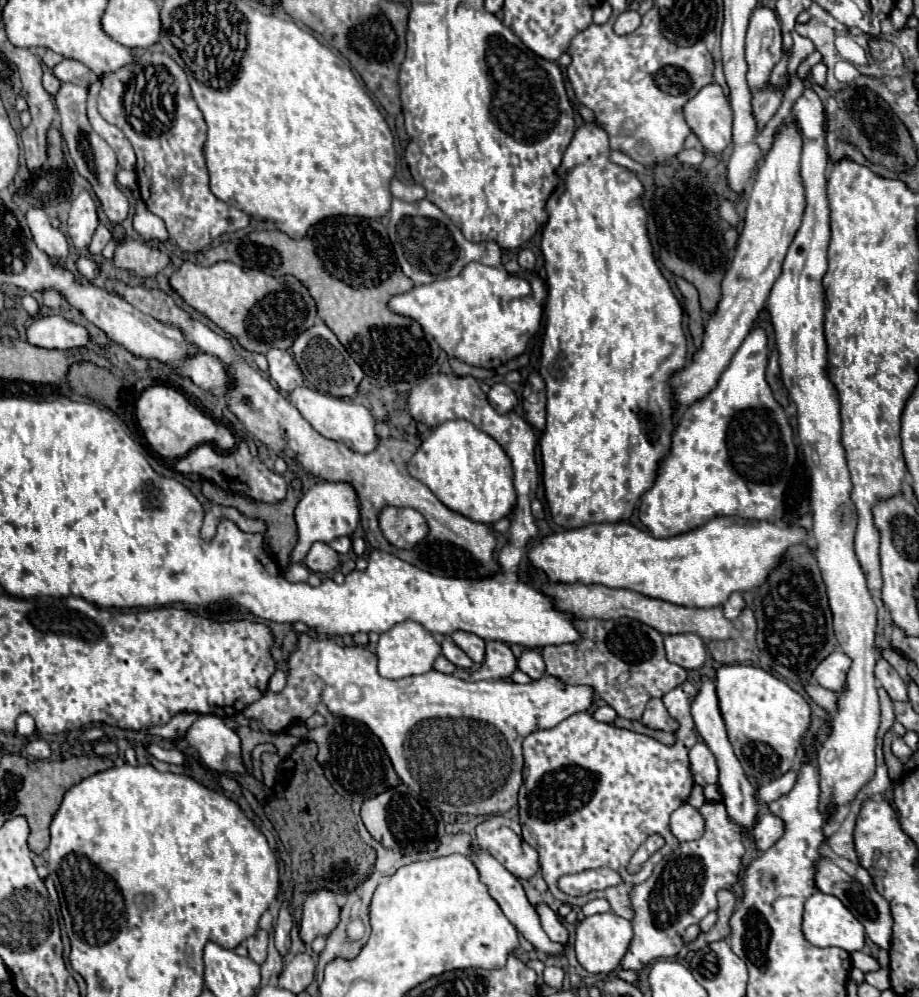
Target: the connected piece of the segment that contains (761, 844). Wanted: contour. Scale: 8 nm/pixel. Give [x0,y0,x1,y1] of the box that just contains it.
[752,813,784,851]

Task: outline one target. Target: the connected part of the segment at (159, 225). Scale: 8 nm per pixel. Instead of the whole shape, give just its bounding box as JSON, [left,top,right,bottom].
[132,199,168,243]

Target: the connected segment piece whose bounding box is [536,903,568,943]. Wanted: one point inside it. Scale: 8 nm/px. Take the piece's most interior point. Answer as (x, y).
(551, 924)

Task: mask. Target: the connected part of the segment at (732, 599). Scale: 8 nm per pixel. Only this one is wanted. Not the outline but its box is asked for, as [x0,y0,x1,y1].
[726,593,744,619]

